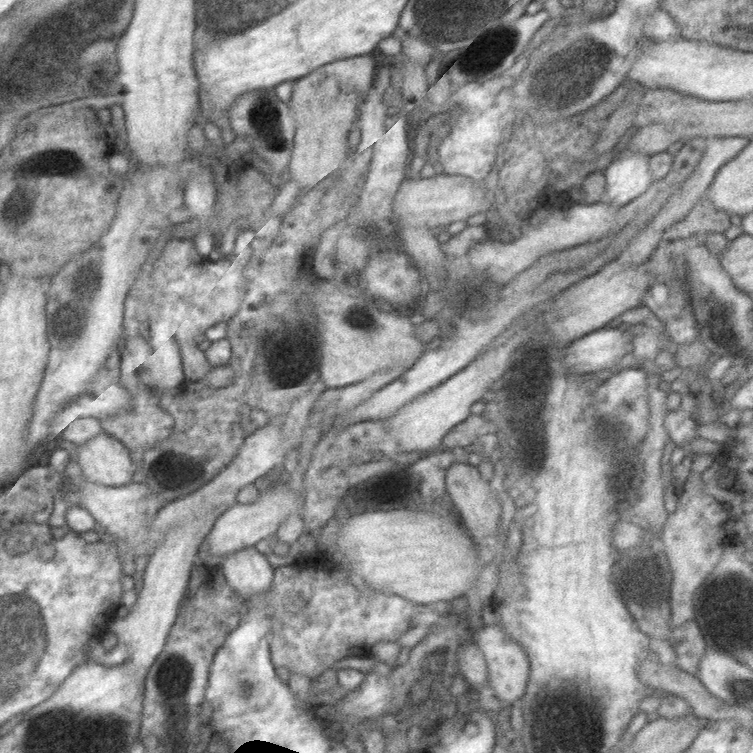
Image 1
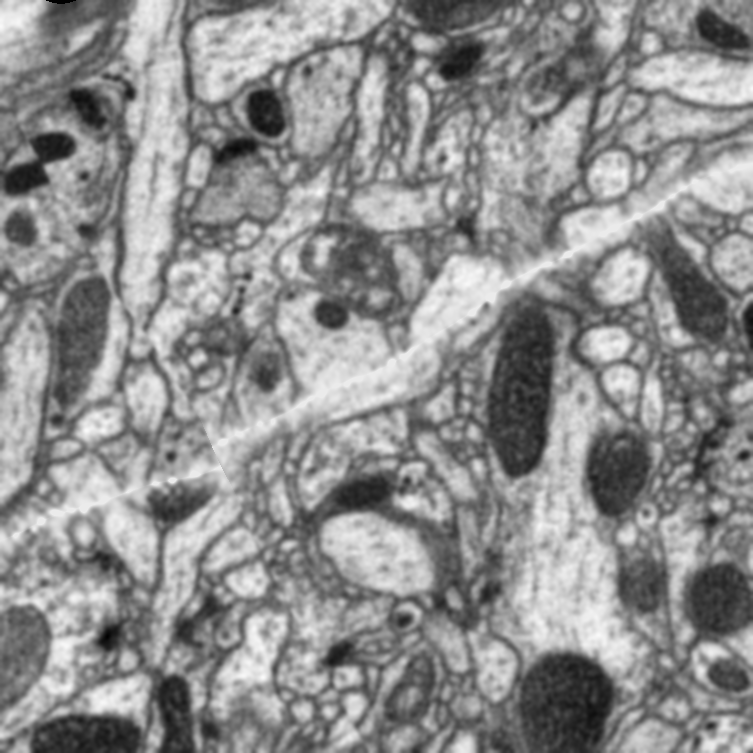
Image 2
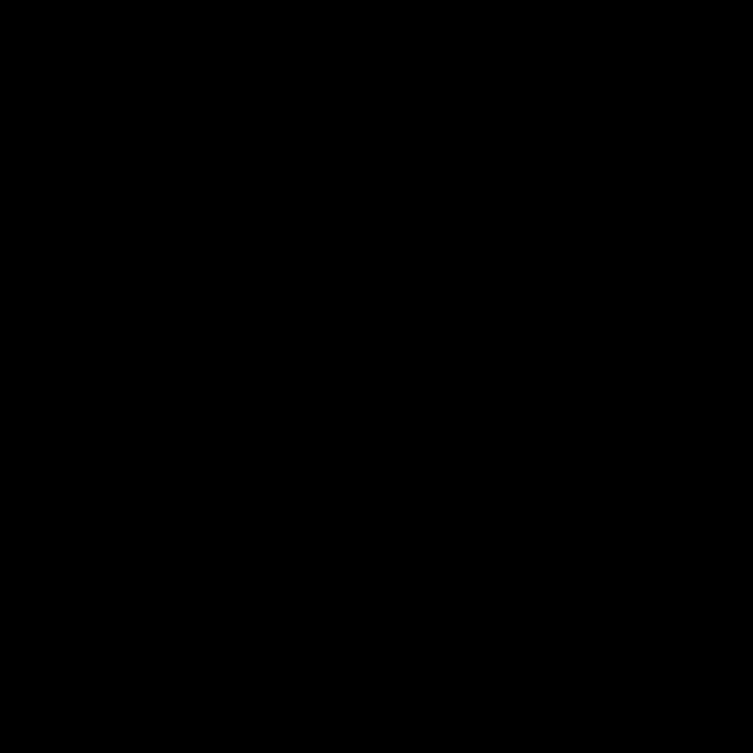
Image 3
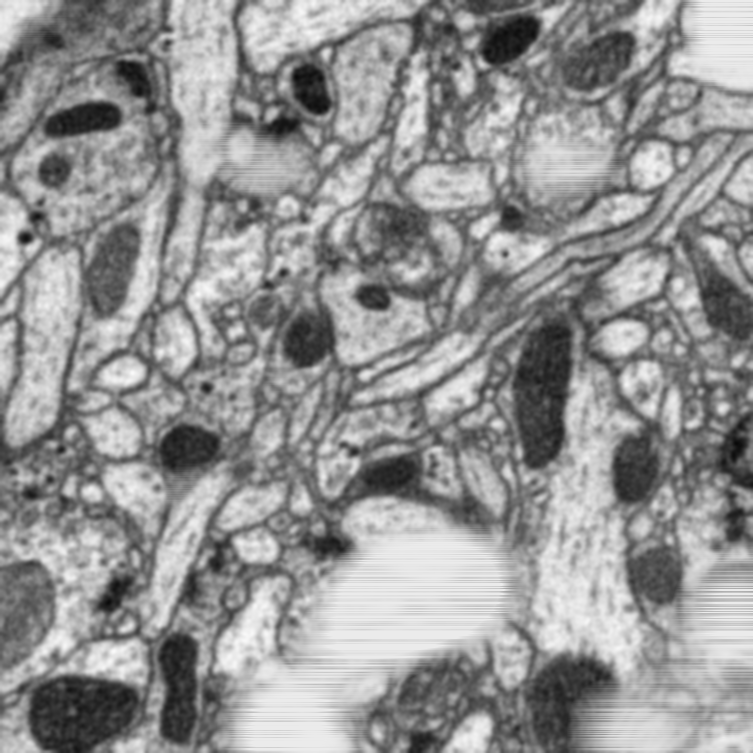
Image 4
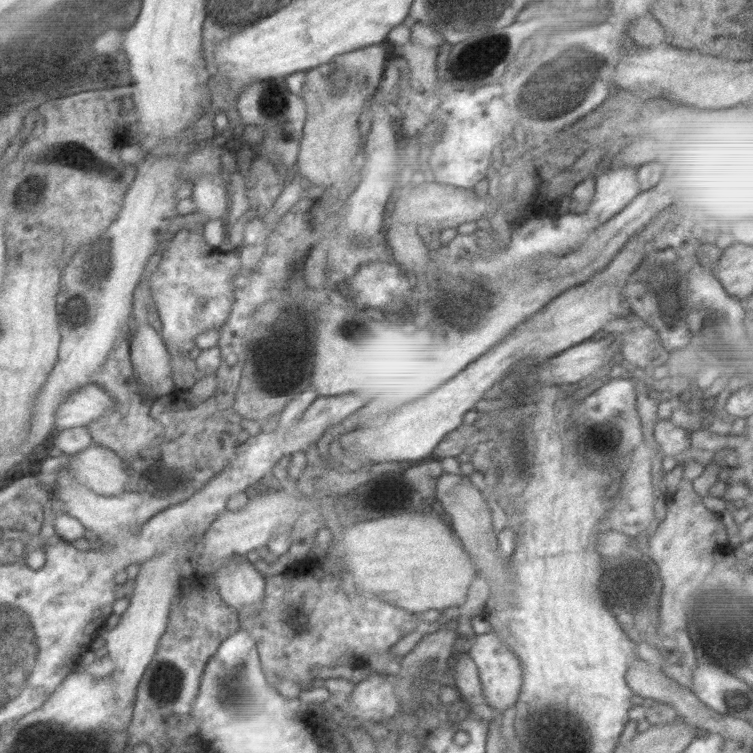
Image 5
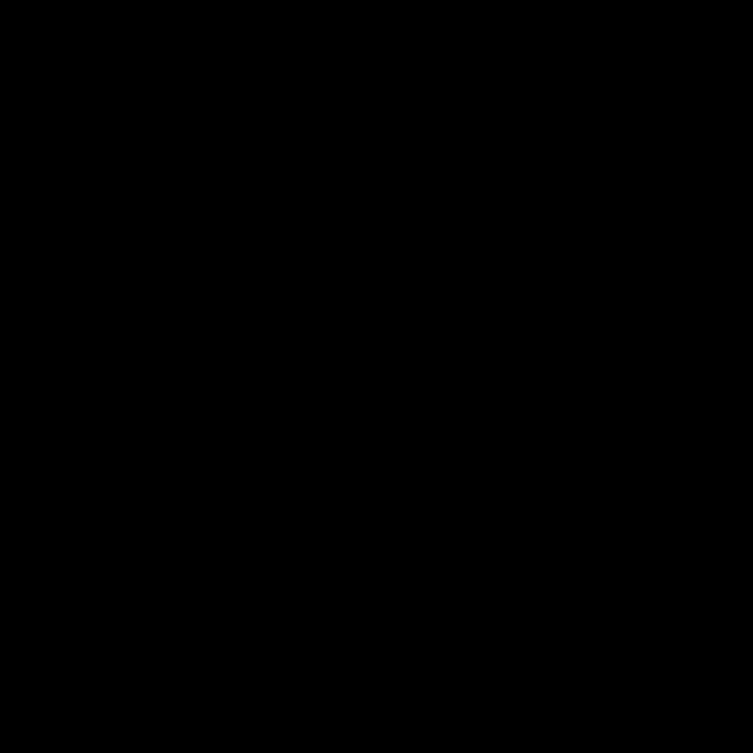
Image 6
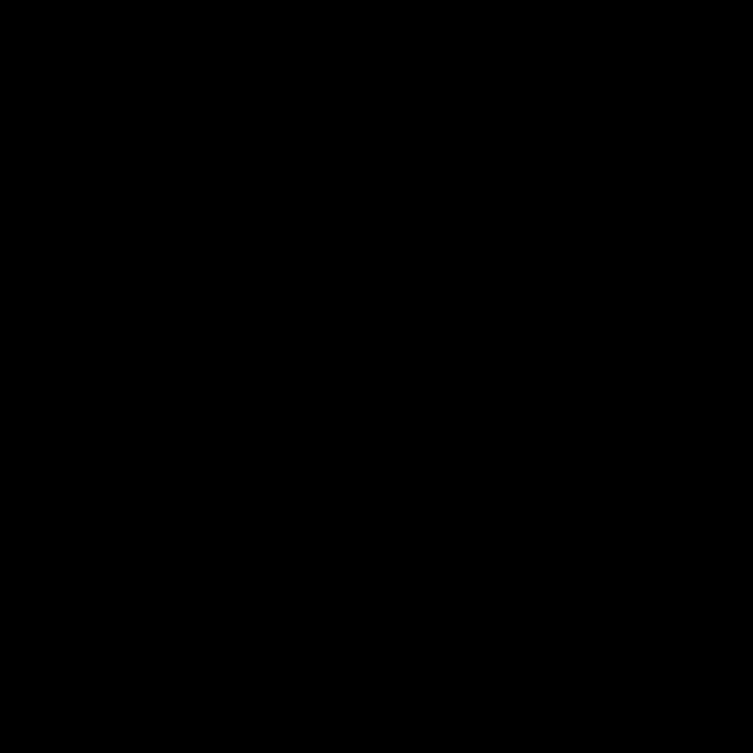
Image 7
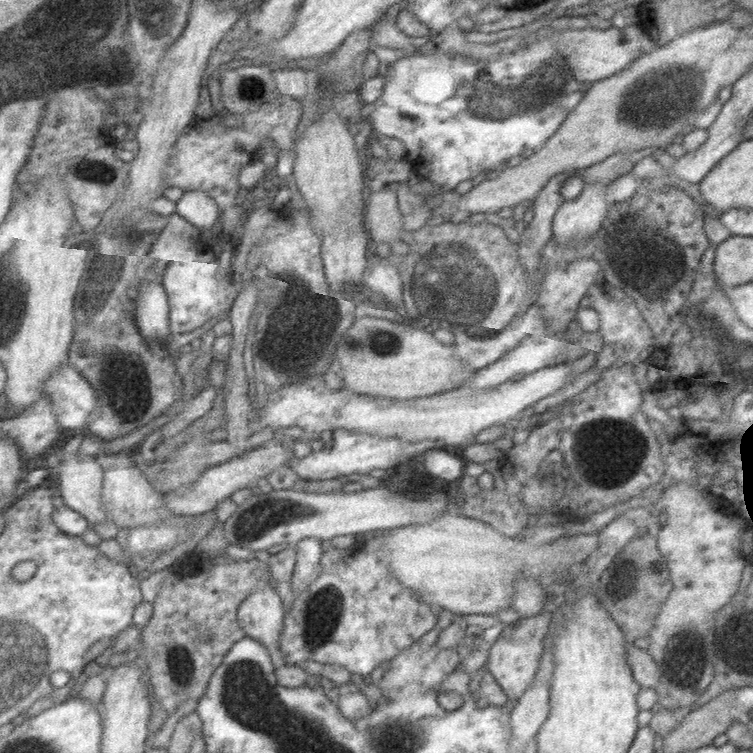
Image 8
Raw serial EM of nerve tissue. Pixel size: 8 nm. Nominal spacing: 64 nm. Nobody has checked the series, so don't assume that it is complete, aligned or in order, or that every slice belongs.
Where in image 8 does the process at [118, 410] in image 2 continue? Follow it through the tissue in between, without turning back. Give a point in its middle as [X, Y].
[74, 400]

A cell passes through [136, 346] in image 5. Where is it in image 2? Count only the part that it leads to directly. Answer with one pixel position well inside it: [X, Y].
[148, 392]

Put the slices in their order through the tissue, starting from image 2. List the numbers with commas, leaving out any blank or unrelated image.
2, 4, 1, 5, 8

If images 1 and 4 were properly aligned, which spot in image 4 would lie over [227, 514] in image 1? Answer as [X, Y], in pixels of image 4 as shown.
[238, 491]

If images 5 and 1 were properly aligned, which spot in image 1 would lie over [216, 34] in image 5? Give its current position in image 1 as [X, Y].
[207, 43]

